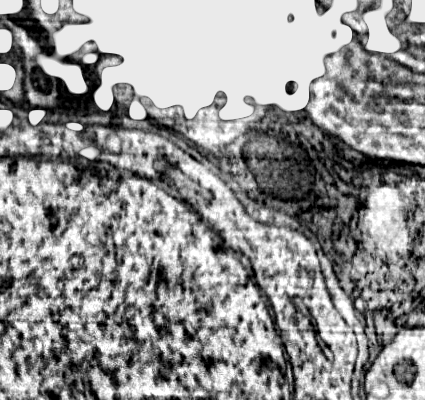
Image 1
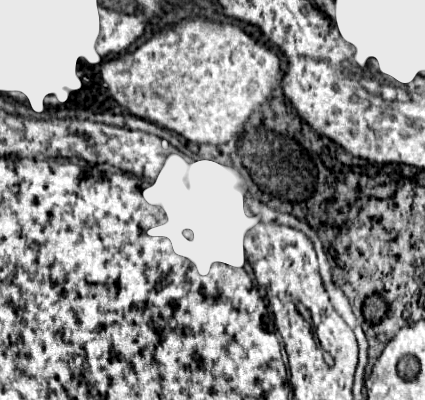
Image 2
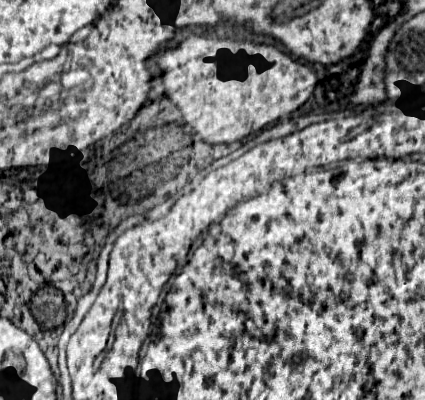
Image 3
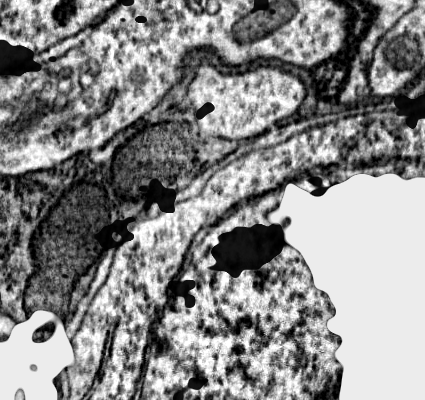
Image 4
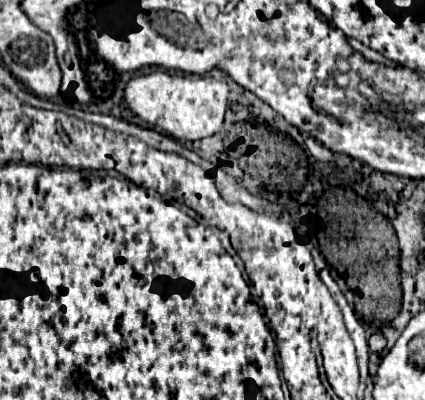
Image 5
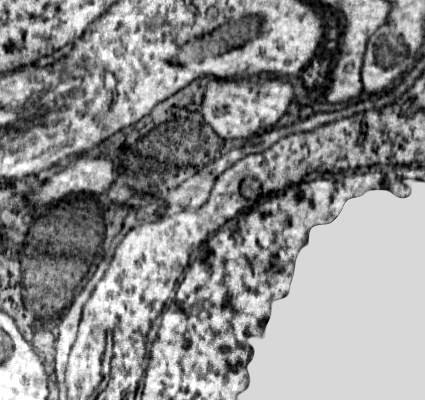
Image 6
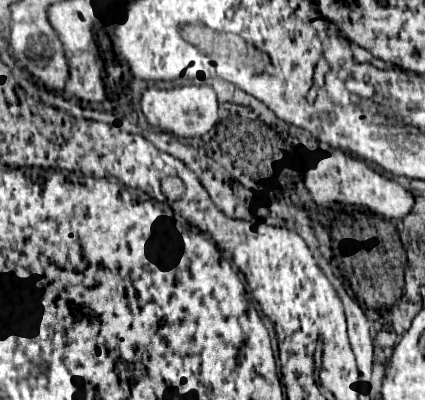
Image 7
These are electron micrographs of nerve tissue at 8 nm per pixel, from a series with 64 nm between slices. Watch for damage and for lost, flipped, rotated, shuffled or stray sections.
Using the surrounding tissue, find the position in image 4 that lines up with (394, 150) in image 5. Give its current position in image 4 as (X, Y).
(30, 150)

